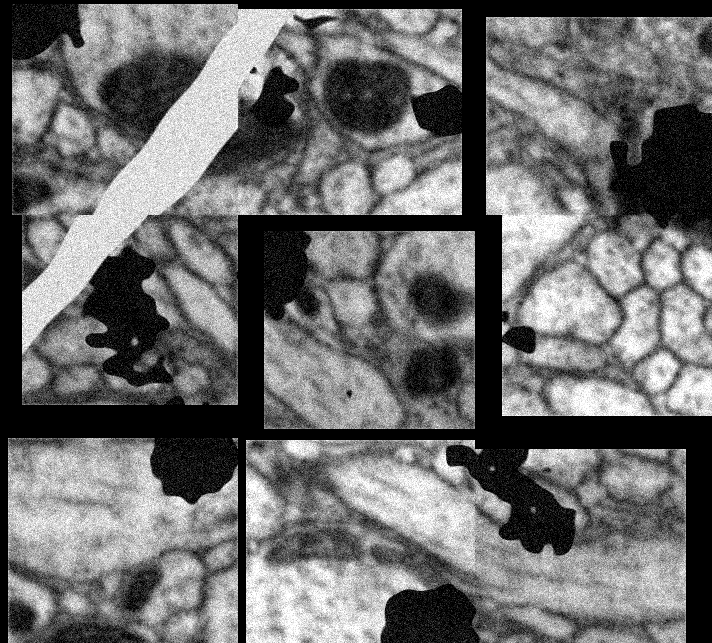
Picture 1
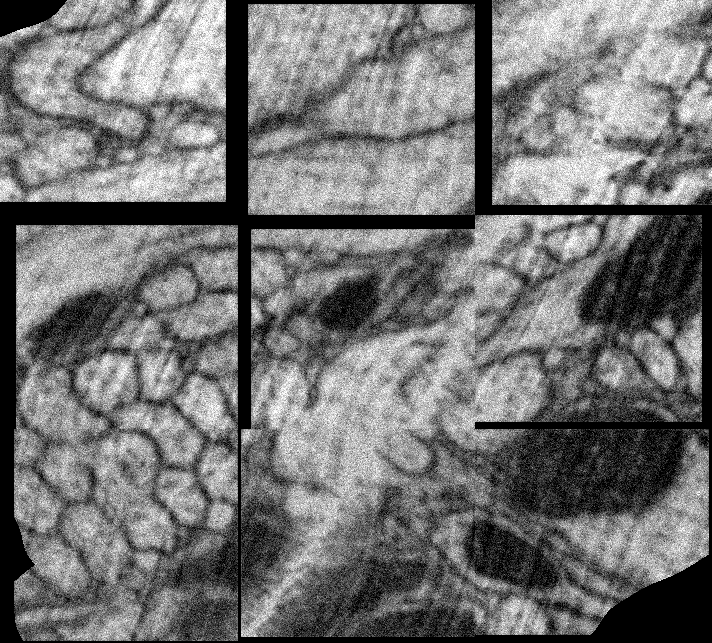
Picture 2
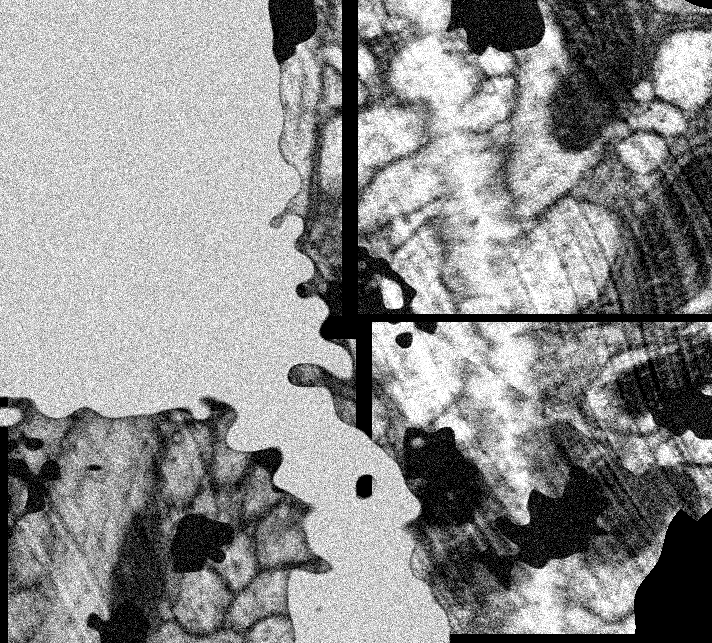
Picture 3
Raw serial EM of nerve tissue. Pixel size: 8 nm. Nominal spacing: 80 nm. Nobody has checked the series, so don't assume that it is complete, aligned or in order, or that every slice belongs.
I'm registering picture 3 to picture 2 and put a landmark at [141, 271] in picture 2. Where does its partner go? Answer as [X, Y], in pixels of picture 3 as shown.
[144, 481]

